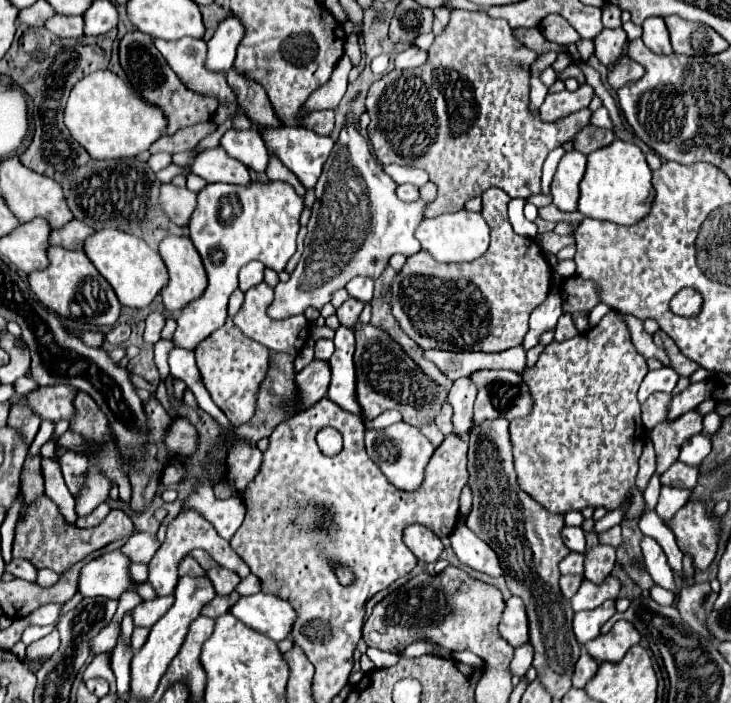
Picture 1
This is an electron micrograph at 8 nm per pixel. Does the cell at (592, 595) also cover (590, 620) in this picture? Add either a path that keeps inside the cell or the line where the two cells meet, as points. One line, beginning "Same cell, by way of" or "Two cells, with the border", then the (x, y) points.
Two cells, with the border (575, 613), (586, 610), (594, 610), (594, 608), (598, 608), (598, 606), (601, 606), (606, 600), (615, 599)

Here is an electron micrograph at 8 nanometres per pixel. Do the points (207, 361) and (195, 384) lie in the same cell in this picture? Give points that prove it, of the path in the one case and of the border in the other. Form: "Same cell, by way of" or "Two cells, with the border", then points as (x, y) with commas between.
Two cells, with the border (195, 351), (196, 364), (198, 365), (202, 377), (202, 382), (207, 385)

